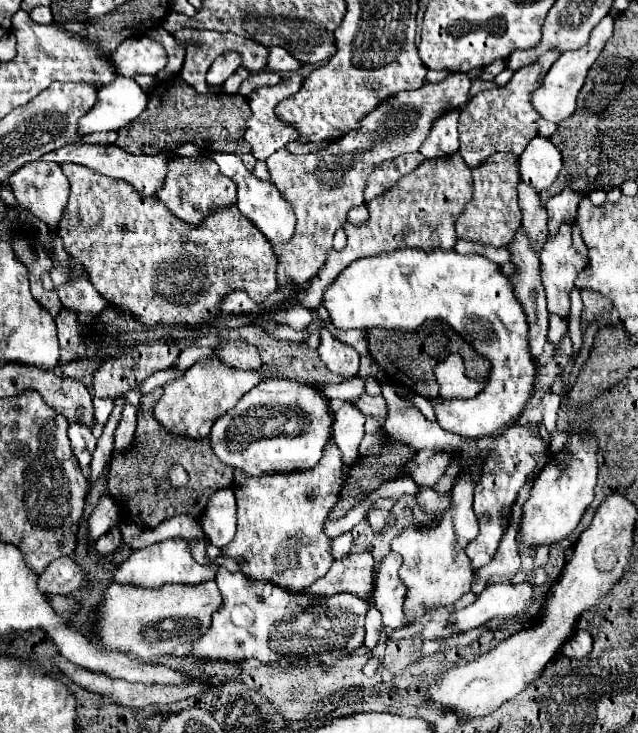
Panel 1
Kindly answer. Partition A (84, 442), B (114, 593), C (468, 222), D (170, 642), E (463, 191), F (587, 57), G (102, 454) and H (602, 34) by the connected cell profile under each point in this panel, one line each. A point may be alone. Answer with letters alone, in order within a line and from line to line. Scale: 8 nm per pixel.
A
B D
C
E
F H
G

